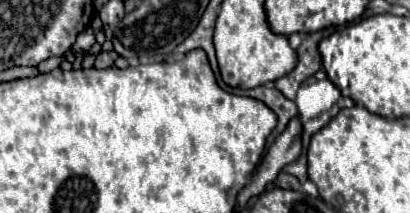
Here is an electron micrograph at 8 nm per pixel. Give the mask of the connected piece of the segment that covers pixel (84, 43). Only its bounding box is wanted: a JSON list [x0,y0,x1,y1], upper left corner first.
[73,26,96,51]

